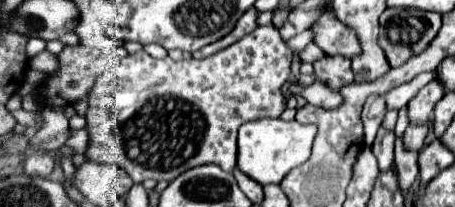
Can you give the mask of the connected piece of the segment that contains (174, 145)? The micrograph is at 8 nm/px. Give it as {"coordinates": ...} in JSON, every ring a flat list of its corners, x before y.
{"coordinates":[[274,25,256,27,250,35,208,59,154,59,146,51,128,55,120,65,106,69,88,93,86,127,90,131,90,145,86,157,96,163,122,167,134,183,144,179,174,181,182,171,206,163,218,163,224,171,232,171,236,167,238,127,254,119,280,117,286,109,282,85,290,77,292,61,294,51,282,41]]}

